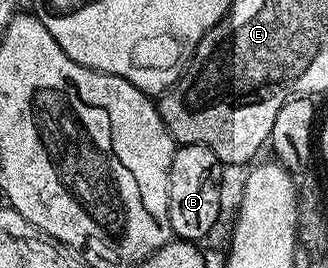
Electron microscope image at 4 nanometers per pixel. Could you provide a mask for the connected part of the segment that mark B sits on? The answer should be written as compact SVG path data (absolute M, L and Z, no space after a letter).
M181 145L170 167L170 227L179 240L200 243L220 217L220 161L201 145Z

